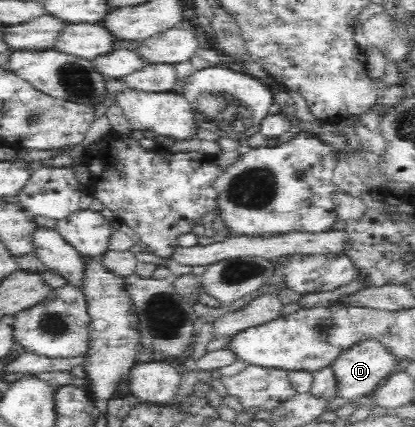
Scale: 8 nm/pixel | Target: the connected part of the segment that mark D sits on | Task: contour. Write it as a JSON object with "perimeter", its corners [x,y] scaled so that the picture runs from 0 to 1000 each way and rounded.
{"perimeter":[[[880,792],[834,815],[798,857],[817,897],[817,930],[865,934],[889,930],[918,895],[954,871],[961,864],[961,843],[920,796]]]}

